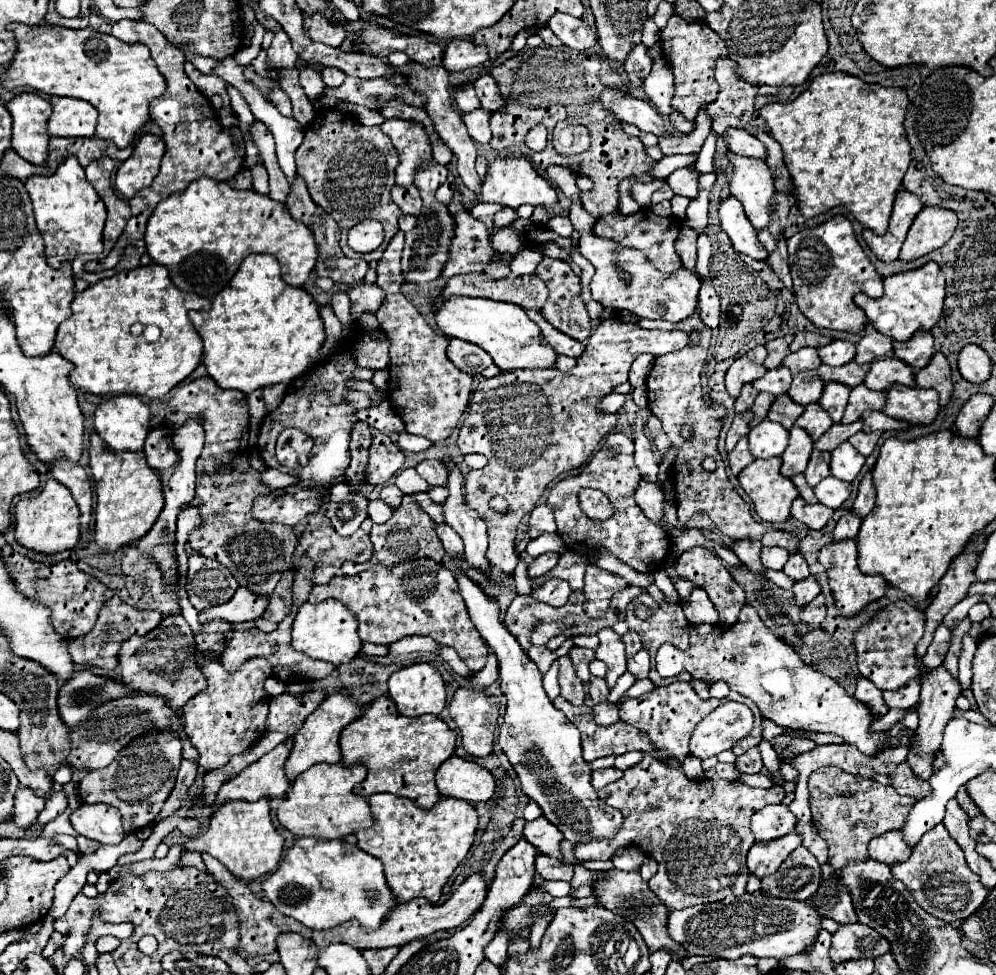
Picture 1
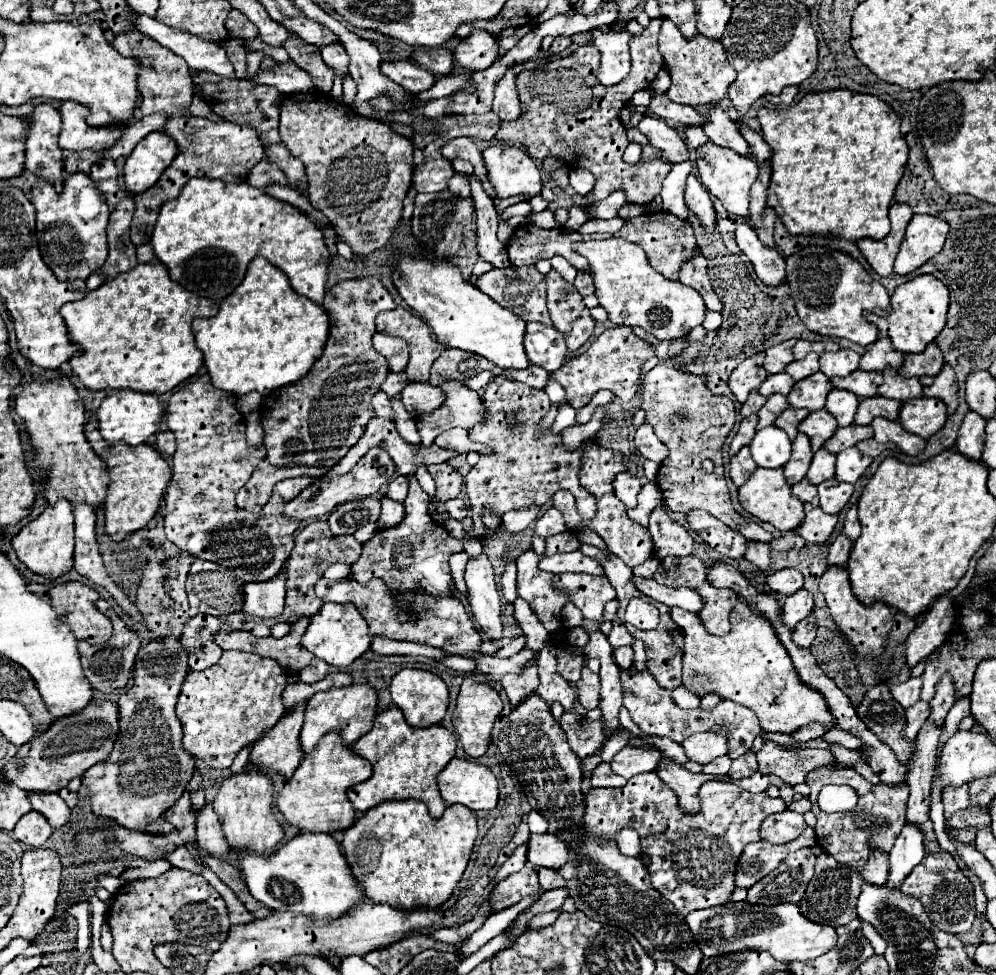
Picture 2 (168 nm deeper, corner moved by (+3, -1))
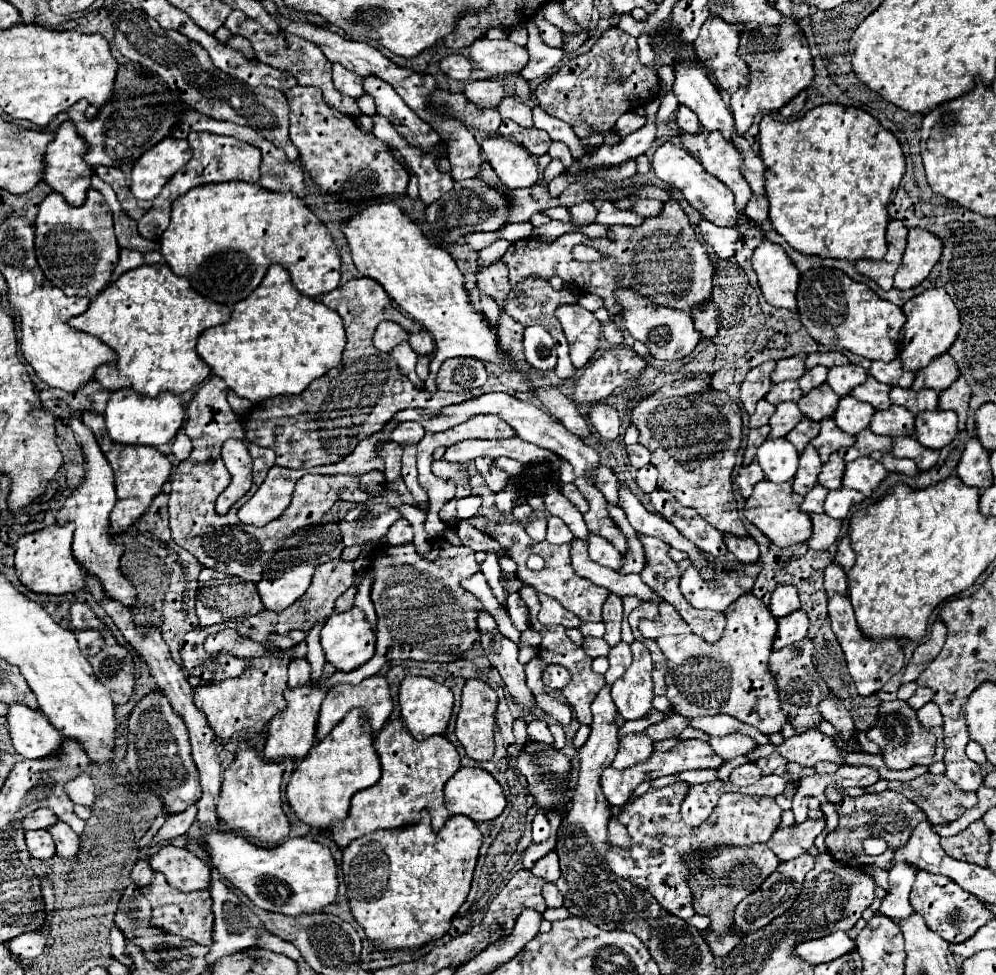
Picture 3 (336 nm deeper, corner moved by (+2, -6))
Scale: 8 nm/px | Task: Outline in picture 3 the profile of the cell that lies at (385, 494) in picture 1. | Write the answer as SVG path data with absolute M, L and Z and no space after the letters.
M407 519L397 521L393 529L389 529L389 537L385 537L385 543L389 545L407 545L413 541L413 527L409 525Z

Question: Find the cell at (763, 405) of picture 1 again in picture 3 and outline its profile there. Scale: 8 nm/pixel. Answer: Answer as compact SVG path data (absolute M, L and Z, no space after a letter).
M781 403L777 405L775 415L771 417L771 435L769 437L785 437L791 429L797 427L797 423L803 419L803 413L799 411L797 403Z

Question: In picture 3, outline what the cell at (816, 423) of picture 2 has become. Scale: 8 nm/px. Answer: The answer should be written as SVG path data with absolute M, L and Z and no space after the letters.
M825 417L825 419L821 421L821 433L811 441L811 445L817 449L821 461L825 463L831 453L839 451L841 447L853 445L853 441L855 441L855 437L849 435L849 433L845 433L845 431L841 431L841 429L835 425L833 417Z

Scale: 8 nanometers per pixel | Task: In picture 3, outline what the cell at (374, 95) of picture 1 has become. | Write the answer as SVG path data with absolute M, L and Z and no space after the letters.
M499 79L473 81L465 87L465 95L471 103L481 107L497 107L503 99L503 83Z

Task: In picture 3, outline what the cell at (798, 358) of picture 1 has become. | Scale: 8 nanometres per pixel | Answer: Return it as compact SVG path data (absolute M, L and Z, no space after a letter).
M819 365L819 367L815 367L815 369L809 369L809 371L805 373L805 377L799 379L799 387L801 387L803 393L809 393L811 389L823 385L825 381L827 381L827 367L821 367L821 365Z

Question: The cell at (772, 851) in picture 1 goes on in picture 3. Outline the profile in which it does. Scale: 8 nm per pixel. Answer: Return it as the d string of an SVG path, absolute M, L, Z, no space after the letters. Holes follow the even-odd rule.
M755 843L751 847L733 847L733 845L719 845L715 851L693 851L685 857L689 867L689 887L693 895L693 909L697 915L707 915L711 919L709 929L721 937L721 933L727 933L733 927L733 915L735 907L741 903L743 897L759 889L759 885L777 869L779 859L777 855L765 845ZM707 859L705 865L697 865L699 861Z

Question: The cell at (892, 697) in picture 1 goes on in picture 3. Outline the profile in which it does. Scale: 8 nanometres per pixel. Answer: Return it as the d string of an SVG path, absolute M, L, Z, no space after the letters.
M917 687L917 691L913 693L913 697L907 701L913 709L921 709L925 703L929 703L931 699L933 699L933 689L929 689L929 687Z

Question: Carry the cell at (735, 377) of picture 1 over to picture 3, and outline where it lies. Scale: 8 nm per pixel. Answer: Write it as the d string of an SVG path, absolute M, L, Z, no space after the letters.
M767 361L755 369L751 369L741 385L741 401L745 405L745 411L751 415L755 411L757 401L765 399L765 395L771 389L771 371L775 369L773 361Z

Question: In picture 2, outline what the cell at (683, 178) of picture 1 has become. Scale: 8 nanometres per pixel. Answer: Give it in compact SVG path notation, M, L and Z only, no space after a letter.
M690 174L686 180L684 202L700 218L700 224L712 230L712 226L716 224L716 212L712 208L712 200L708 196L708 190L702 186L698 176L694 176L694 174Z

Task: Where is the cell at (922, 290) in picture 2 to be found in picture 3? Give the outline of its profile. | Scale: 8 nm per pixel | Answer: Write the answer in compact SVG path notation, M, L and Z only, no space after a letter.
M927 289L921 295L909 299L903 305L903 313L907 317L907 323L903 325L903 343L901 343L901 361L905 365L905 371L919 371L927 367L935 357L949 351L949 347L955 343L957 333L961 329L961 317L959 309L955 307L953 299L947 295L945 289Z

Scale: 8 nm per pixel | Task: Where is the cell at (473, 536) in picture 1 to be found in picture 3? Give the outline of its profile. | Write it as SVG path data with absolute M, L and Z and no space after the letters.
M481 635L481 647L489 663L499 671L511 699L521 707L521 719L533 719L535 701L533 693L525 683L525 667L517 661L517 645L503 635Z

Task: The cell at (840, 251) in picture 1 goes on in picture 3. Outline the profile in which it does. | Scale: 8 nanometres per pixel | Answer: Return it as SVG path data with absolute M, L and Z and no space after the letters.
M811 269L803 273L797 305L803 327L821 345L835 345L869 361L889 363L899 355L899 345L903 341L901 327L907 321L901 307L881 301L865 283L849 279L843 271Z

